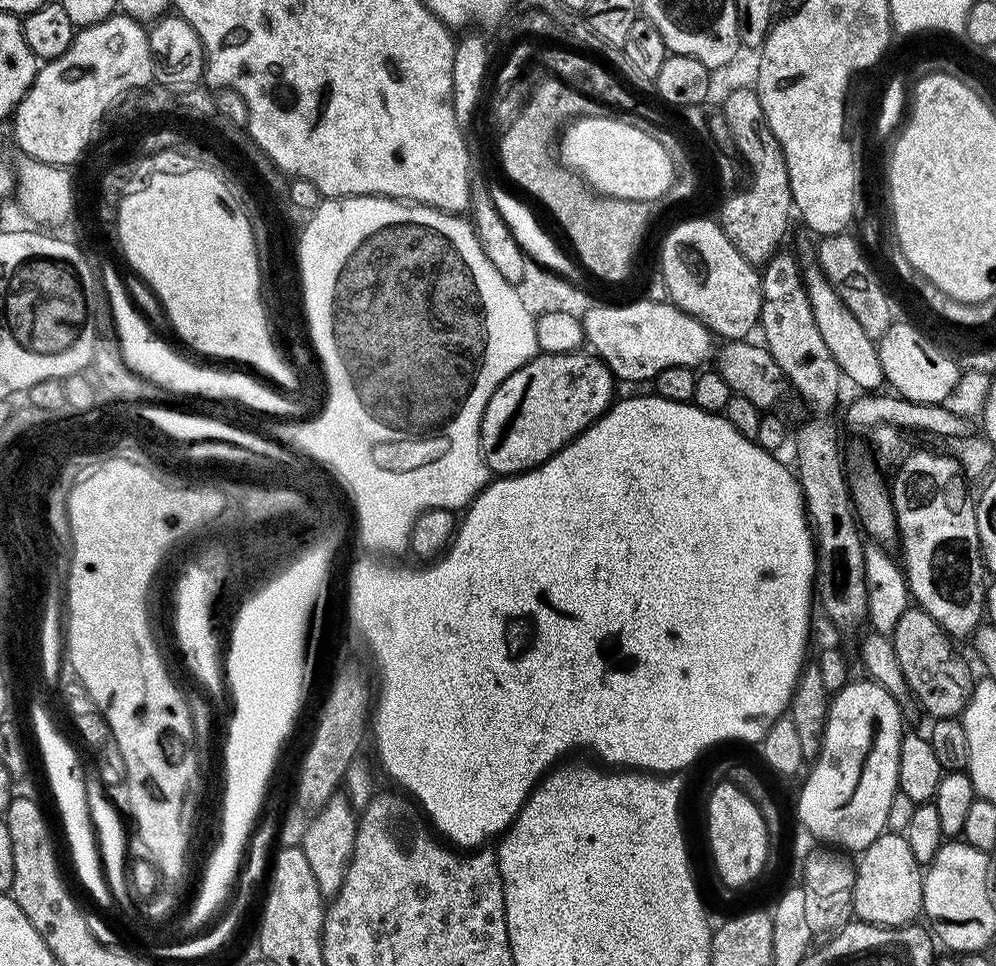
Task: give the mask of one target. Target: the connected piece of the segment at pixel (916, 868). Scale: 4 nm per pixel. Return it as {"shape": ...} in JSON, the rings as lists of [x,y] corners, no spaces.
{"shape":[[[885,831],[865,848],[855,865],[856,881],[852,895],[852,911],[857,921],[876,924],[880,928],[903,928],[924,910],[922,865],[914,858],[904,834]]]}

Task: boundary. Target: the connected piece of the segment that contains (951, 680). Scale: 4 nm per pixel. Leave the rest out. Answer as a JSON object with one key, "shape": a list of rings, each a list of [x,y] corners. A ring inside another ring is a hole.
{"shape":[[[909,606],[898,620],[890,639],[917,705],[920,704],[931,719],[961,717],[975,692],[976,676],[970,672],[969,664],[954,650],[953,641],[941,625],[920,607]]]}

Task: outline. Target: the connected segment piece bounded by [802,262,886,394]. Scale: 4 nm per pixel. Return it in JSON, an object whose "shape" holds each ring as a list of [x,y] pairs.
{"shape":[[[805,263],[802,271],[804,273],[804,285],[806,286],[806,298],[810,298],[810,310],[814,310],[814,322],[818,325],[818,330],[822,333],[822,338],[826,341],[826,346],[830,354],[834,354],[834,362],[838,362],[841,377],[852,384],[857,384],[860,390],[872,394],[885,387],[884,371],[880,361],[880,349],[877,341],[858,323],[858,318],[850,314],[846,302],[838,298],[834,286],[826,278],[826,274],[821,270],[819,263]]]}

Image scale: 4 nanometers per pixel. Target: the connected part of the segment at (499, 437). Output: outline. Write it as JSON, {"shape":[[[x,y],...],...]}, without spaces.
{"shape":[[[588,350],[554,354],[545,352],[527,360],[522,367],[514,370],[494,390],[480,423],[480,453],[488,464],[489,473],[497,477],[515,476],[531,468],[545,464],[548,459],[561,452],[575,436],[585,432],[595,420],[599,420],[614,403],[612,396],[614,377],[608,365],[599,356]]]}

